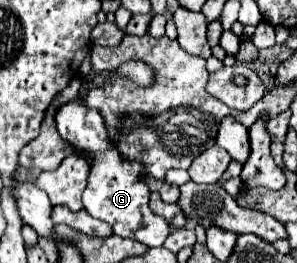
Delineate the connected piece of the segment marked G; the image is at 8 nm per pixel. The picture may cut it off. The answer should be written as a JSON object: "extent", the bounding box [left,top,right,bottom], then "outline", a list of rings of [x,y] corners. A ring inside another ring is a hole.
{"extent":[56,99,170,247],"outline":[[[74,99],[72,103],[60,107],[60,111],[56,113],[56,125],[58,125],[58,133],[70,145],[76,147],[78,155],[84,155],[84,157],[88,157],[88,153],[94,155],[86,195],[82,197],[84,209],[92,217],[98,217],[110,223],[116,235],[136,239],[148,247],[160,247],[170,233],[170,225],[166,223],[164,217],[156,215],[148,207],[150,189],[142,183],[144,165],[138,161],[124,161],[120,153],[114,151],[112,143],[108,141],[108,133],[106,133],[102,115],[96,109],[90,111],[78,99]],[[88,113],[92,113],[92,121],[88,121]]]}

